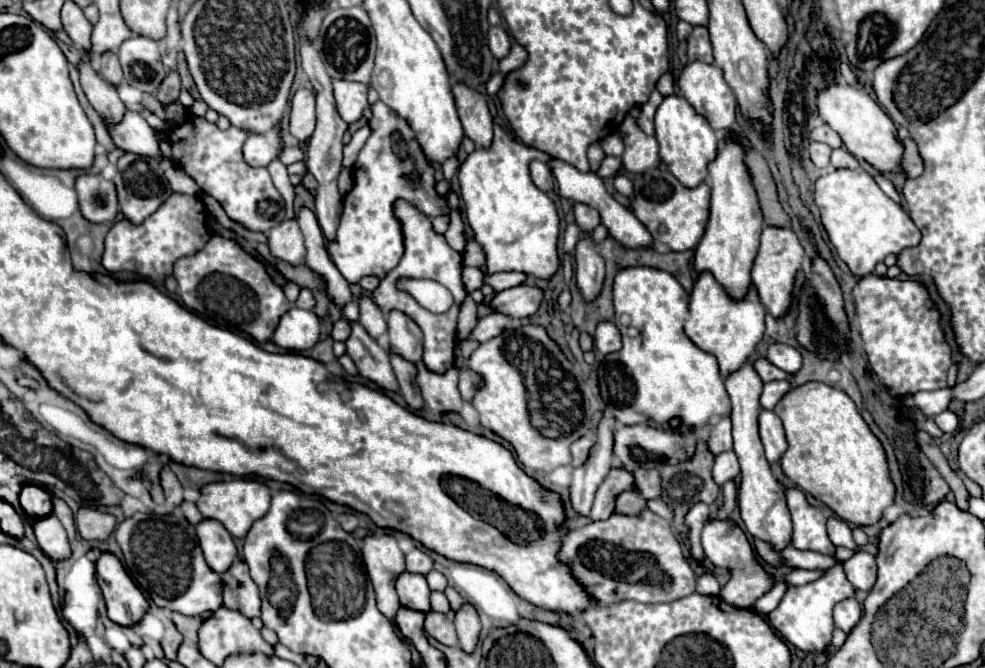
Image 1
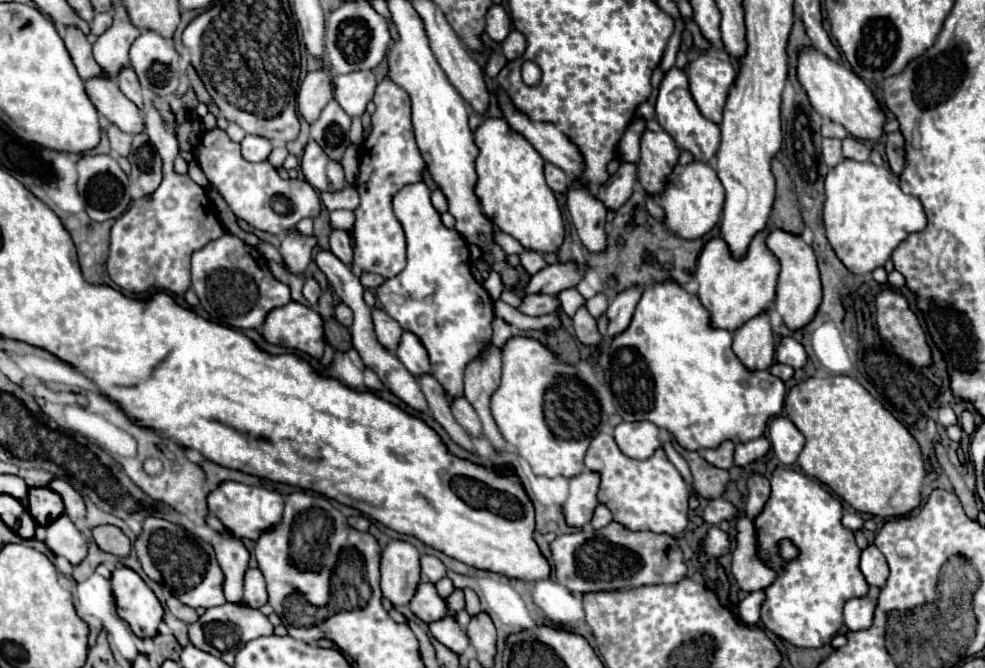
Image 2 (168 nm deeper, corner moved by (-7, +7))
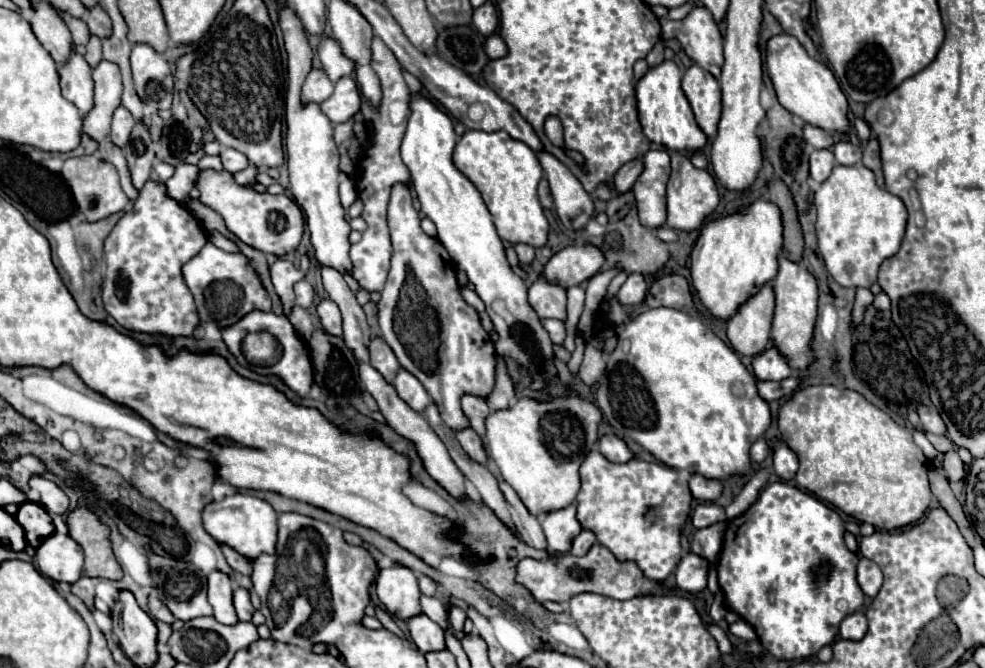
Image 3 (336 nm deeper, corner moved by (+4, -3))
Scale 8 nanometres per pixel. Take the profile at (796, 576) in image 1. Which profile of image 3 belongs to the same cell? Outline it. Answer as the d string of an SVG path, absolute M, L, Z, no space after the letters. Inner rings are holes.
M719 592L719 594L715 596L711 608L709 608L709 616L711 616L713 622L719 622L725 614L727 614L727 608L725 608L725 604L723 604L723 594Z

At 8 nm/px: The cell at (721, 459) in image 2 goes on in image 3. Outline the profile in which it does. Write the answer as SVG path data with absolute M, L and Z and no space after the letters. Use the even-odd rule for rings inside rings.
M693 474L689 480L689 488L695 500L705 500L705 502L713 502L721 496L721 482L719 480L709 480L703 478L699 474Z

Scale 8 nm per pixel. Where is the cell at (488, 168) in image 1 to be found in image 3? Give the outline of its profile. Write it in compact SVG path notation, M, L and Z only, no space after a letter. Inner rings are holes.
M467 130L455 146L453 164L481 192L501 240L509 240L513 244L527 242L535 248L547 242L549 224L537 196L537 184L543 176L543 168L527 144L513 140L507 132Z

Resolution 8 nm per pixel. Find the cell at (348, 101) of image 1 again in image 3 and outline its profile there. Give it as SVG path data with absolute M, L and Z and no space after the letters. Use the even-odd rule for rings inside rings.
M351 76L341 78L335 84L335 92L325 102L321 102L323 114L327 114L333 124L347 122L359 112L359 108L361 108L361 94L357 82Z

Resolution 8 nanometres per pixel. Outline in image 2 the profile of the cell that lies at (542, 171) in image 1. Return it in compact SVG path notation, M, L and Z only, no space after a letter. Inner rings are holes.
M546 162L546 166L544 166L544 176L546 176L548 186L550 186L554 192L564 192L566 186L570 184L568 176L566 176L560 168L556 168L554 164L550 164L550 162Z

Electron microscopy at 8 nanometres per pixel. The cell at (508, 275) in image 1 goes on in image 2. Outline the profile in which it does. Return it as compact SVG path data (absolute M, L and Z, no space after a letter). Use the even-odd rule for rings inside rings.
M524 250L522 254L520 254L520 264L522 264L522 268L532 276L532 274L536 274L536 272L540 272L544 266L546 266L546 262L542 260L542 256L538 254L538 252L530 252L530 250Z

